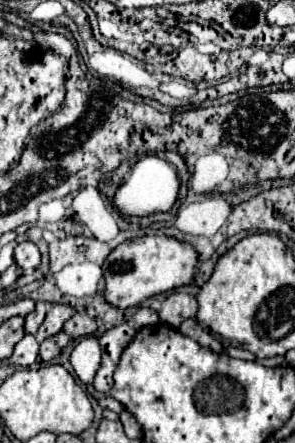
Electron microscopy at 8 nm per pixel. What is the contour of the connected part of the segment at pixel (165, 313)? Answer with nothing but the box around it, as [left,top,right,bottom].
[159,293,197,329]

